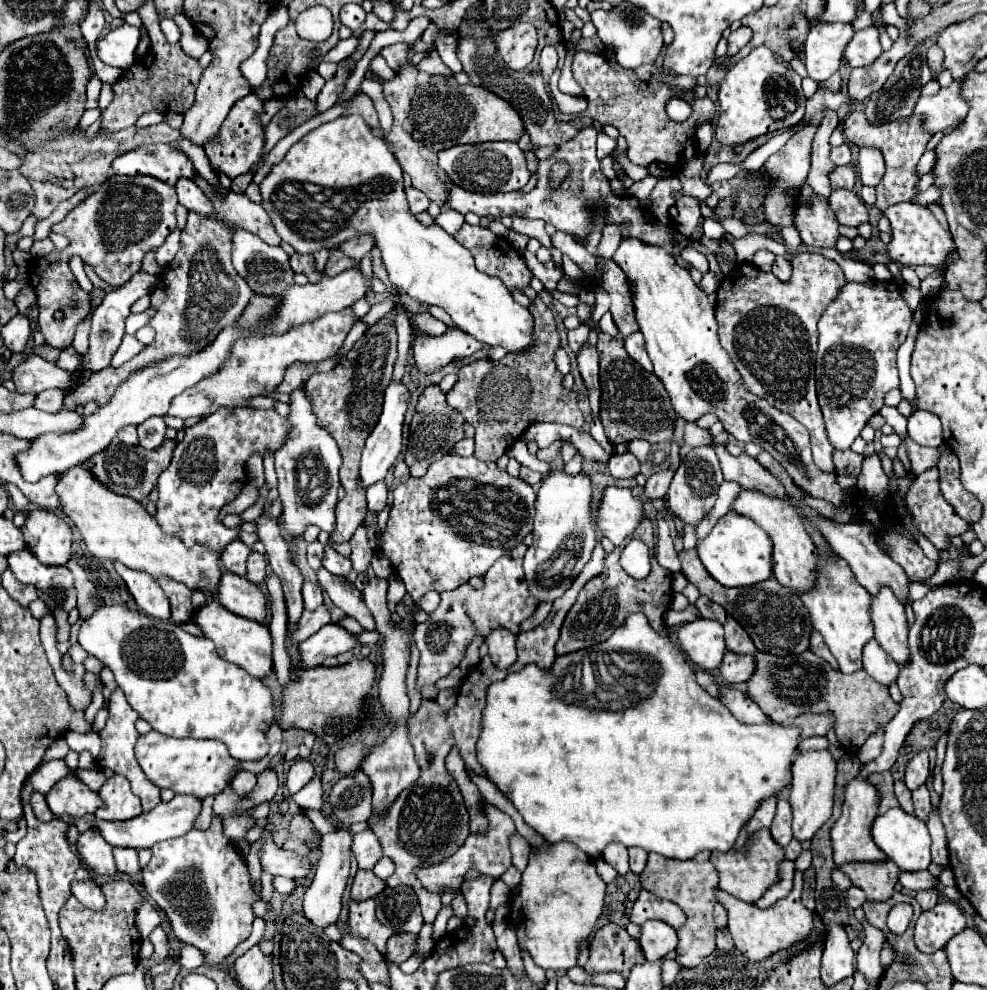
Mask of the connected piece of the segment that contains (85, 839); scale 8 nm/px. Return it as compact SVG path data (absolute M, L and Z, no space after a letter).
M93 828L89 832L83 832L77 842L77 852L83 860L83 864L91 870L97 872L99 876L113 876L117 874L115 858L113 858L113 848L103 840L103 836Z

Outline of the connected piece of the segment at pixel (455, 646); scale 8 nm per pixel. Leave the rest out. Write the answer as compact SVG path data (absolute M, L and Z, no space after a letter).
M525 544L511 550L507 556L499 558L493 568L483 574L483 588L473 588L471 584L461 584L455 590L441 592L439 606L429 614L429 620L417 624L415 628L415 642L421 652L419 662L419 676L417 688L421 690L425 684L433 684L439 678L447 676L453 668L459 666L461 658L465 656L467 646L475 636L487 638L491 630L505 628L513 634L519 634L519 624L535 612L539 604L537 598L529 594L529 584L523 572L523 556Z

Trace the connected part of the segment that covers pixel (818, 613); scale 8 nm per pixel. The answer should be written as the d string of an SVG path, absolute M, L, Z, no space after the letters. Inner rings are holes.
M819 558L817 586L811 592L799 594L799 596L811 614L813 628L823 636L831 654L837 658L841 672L851 674L861 670L863 646L873 638L871 596L867 594L867 590L863 590L863 586L859 586L847 562L843 558L835 558L833 562Z

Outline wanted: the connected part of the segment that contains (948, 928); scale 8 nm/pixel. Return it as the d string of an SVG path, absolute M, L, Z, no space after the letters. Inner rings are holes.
M939 902L935 908L923 912L915 924L915 946L925 952L933 954L959 932L967 928L967 920L955 902Z

